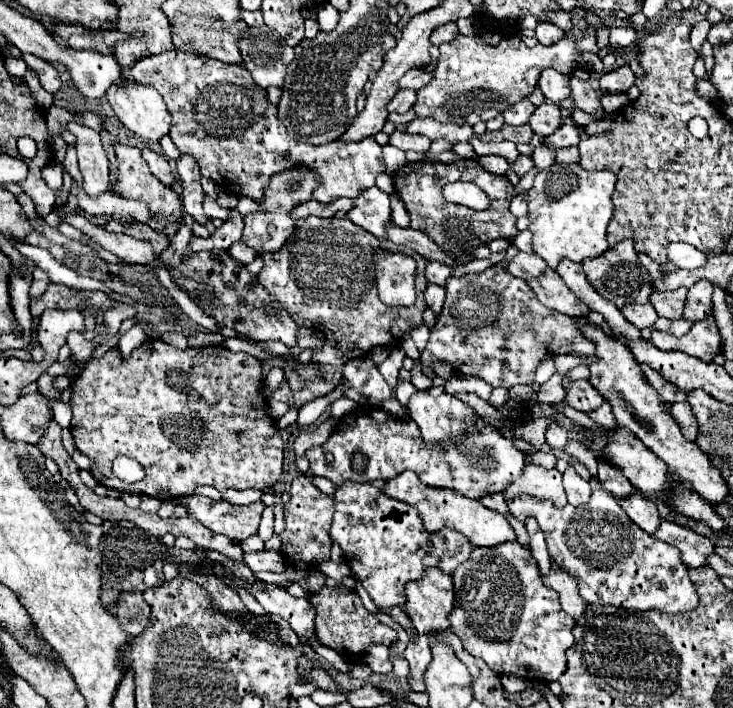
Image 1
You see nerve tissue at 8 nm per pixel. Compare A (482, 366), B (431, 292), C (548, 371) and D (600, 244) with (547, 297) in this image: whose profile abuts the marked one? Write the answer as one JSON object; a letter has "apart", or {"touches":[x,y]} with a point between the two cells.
{"A":{"touches":[535,294]},"B":"apart","C":"apart","D":{"touches":[545,262]}}

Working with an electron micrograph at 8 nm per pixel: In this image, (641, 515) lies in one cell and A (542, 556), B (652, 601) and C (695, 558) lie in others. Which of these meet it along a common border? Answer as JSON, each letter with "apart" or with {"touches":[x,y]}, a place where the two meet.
{"A":"apart","B":{"touches":[633,521]},"C":{"touches":[657,526]}}

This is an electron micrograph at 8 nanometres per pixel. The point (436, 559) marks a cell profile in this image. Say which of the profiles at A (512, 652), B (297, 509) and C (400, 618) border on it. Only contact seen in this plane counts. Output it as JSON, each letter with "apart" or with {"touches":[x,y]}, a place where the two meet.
{"A":{"touches":[463,562]},"B":{"touches":[332,519]},"C":{"touches":[389,607]}}

